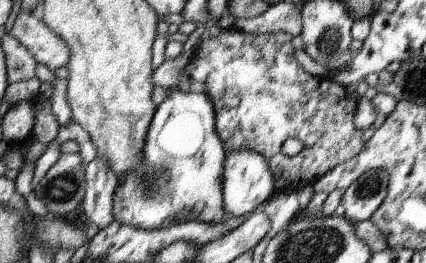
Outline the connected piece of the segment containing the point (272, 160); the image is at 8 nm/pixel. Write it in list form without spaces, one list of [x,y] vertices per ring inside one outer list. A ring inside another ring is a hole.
[[[231,28],[222,30],[222,32],[218,36],[213,37],[213,39],[204,35],[198,42],[194,54],[190,57],[188,64],[184,67],[178,79],[177,90],[180,92],[202,93],[211,96],[213,103],[215,103],[216,134],[220,137],[224,145],[224,150],[230,154],[234,151],[252,149],[253,152],[261,154],[266,158],[269,165],[271,165],[271,171],[273,171],[274,175],[277,174],[275,192],[285,192],[288,194],[297,193],[299,189],[303,189],[303,187],[307,187],[307,185],[313,186],[316,179],[322,178],[325,174],[335,169],[340,163],[345,163],[353,159],[356,155],[359,155],[361,151],[364,150],[364,145],[366,144],[366,141],[363,140],[364,131],[358,130],[353,122],[353,119],[355,119],[355,109],[357,107],[357,103],[353,101],[355,97],[351,97],[351,95],[347,93],[347,89],[345,89],[344,85],[338,84],[324,76],[313,77],[311,73],[307,73],[307,71],[299,65],[299,61],[297,61],[297,57],[295,57],[295,49],[293,49],[293,45],[291,45],[291,34],[289,34],[289,39],[285,39],[283,33],[269,32],[266,34],[250,34]],[[289,138],[297,138],[304,145],[303,151],[297,156],[288,157],[281,151],[283,142]]]

